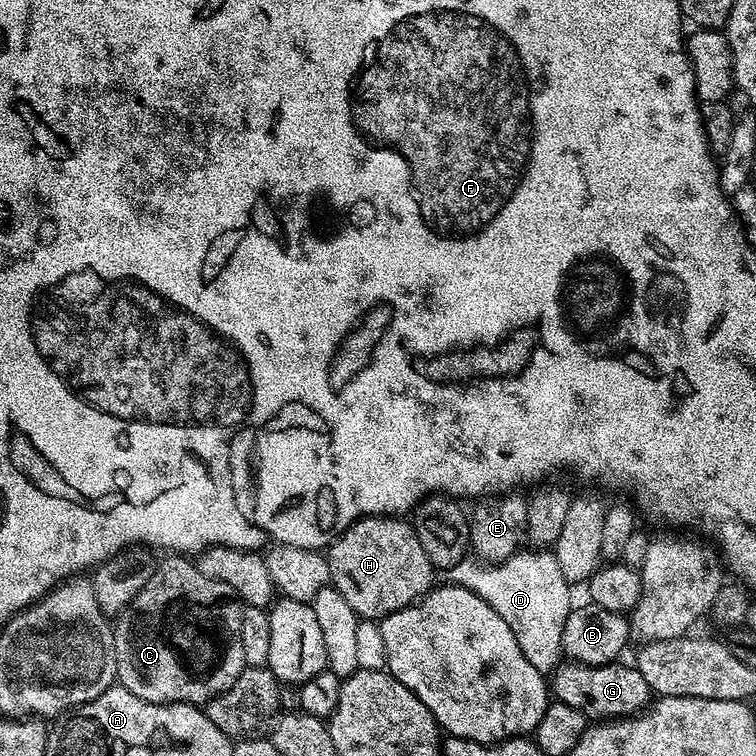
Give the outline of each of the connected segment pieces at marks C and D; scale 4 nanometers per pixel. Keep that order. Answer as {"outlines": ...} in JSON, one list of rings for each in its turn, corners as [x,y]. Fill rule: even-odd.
{"outlines":[[[[168,554],[165,557],[165,560],[161,559],[157,563],[150,582],[146,582],[146,586],[142,586],[142,590],[136,595],[134,602],[129,604],[115,621],[116,679],[119,687],[130,690],[130,694],[142,698],[148,704],[194,704],[203,706],[218,694],[230,690],[230,686],[234,686],[234,682],[238,682],[238,674],[244,672],[246,665],[242,658],[242,614],[245,605],[236,597],[235,590],[226,586],[226,582],[206,578],[206,574],[202,574],[202,570],[198,570],[195,563],[187,555]]],[[[521,550],[501,564],[487,566],[465,558],[458,566],[447,569],[446,576],[451,583],[468,588],[483,598],[494,614],[510,626],[510,634],[514,634],[514,642],[518,642],[518,650],[522,650],[526,662],[530,662],[534,670],[551,674],[560,667],[564,656],[562,630],[566,630],[566,618],[574,607],[573,589],[562,576],[551,551],[528,551],[532,552]]]]}

